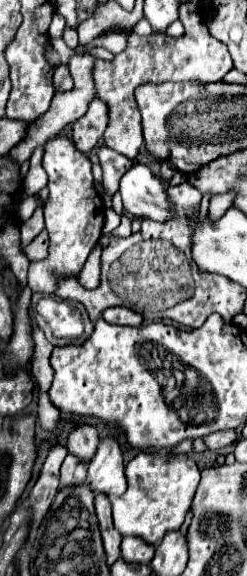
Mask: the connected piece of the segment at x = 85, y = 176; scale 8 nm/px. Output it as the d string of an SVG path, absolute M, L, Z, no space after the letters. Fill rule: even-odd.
M55 137L45 143L43 167L49 175L49 201L45 203L45 227L49 231L49 255L45 261L35 261L29 265L27 285L33 293L51 295L59 281L65 277L77 277L81 267L95 247L101 227L105 221L105 205L101 195L93 187L91 161L73 149L73 141L65 137Z

